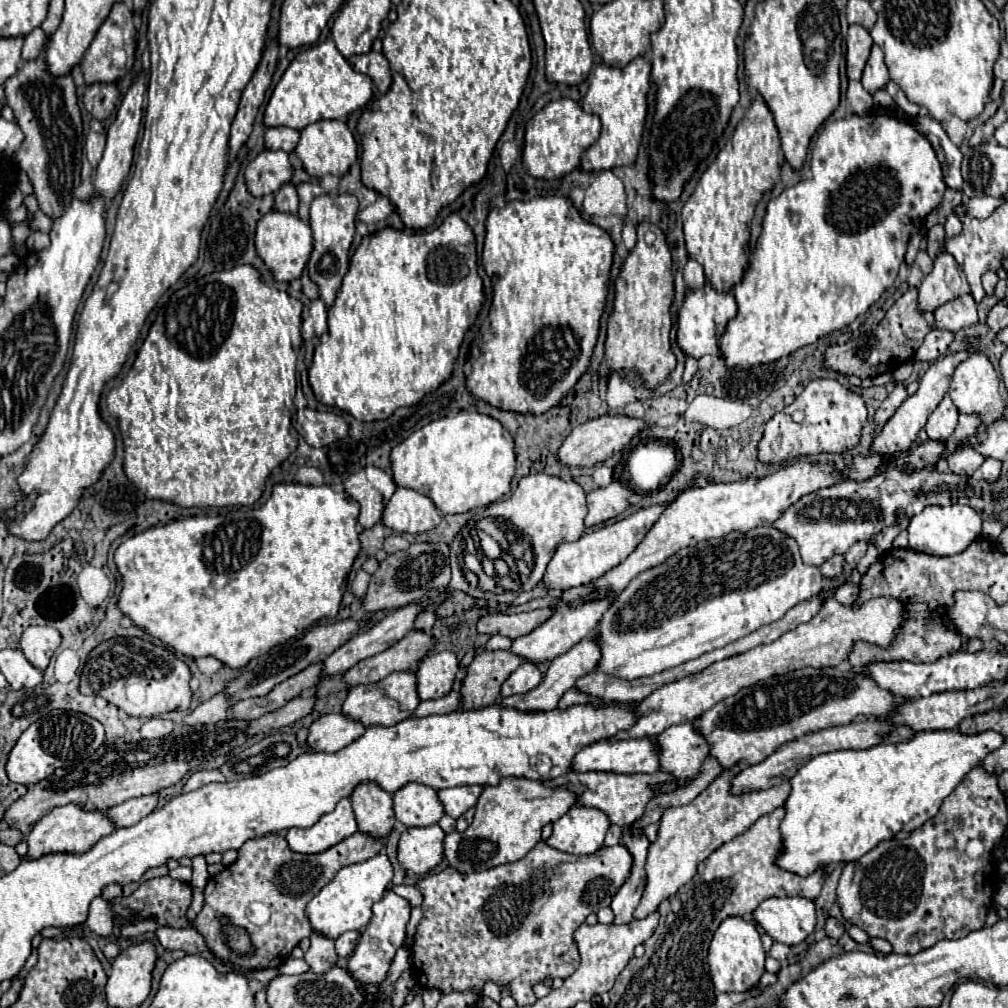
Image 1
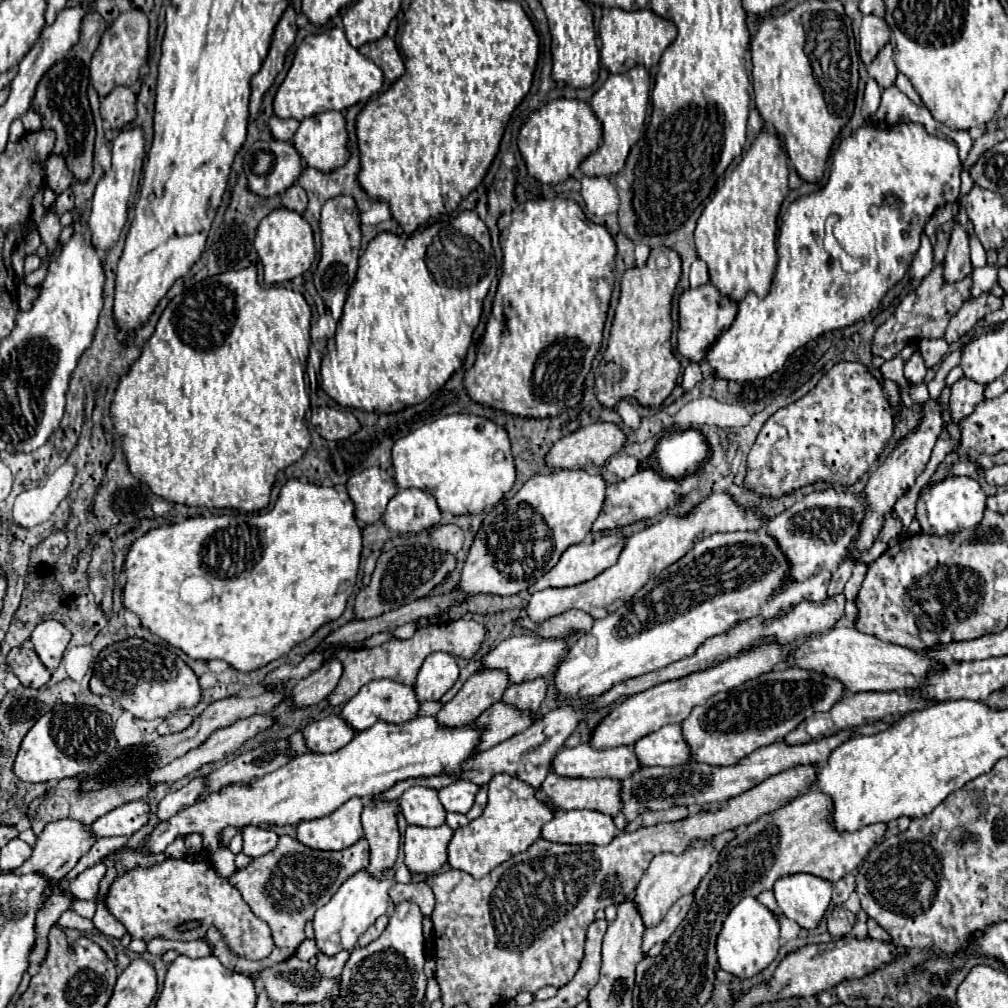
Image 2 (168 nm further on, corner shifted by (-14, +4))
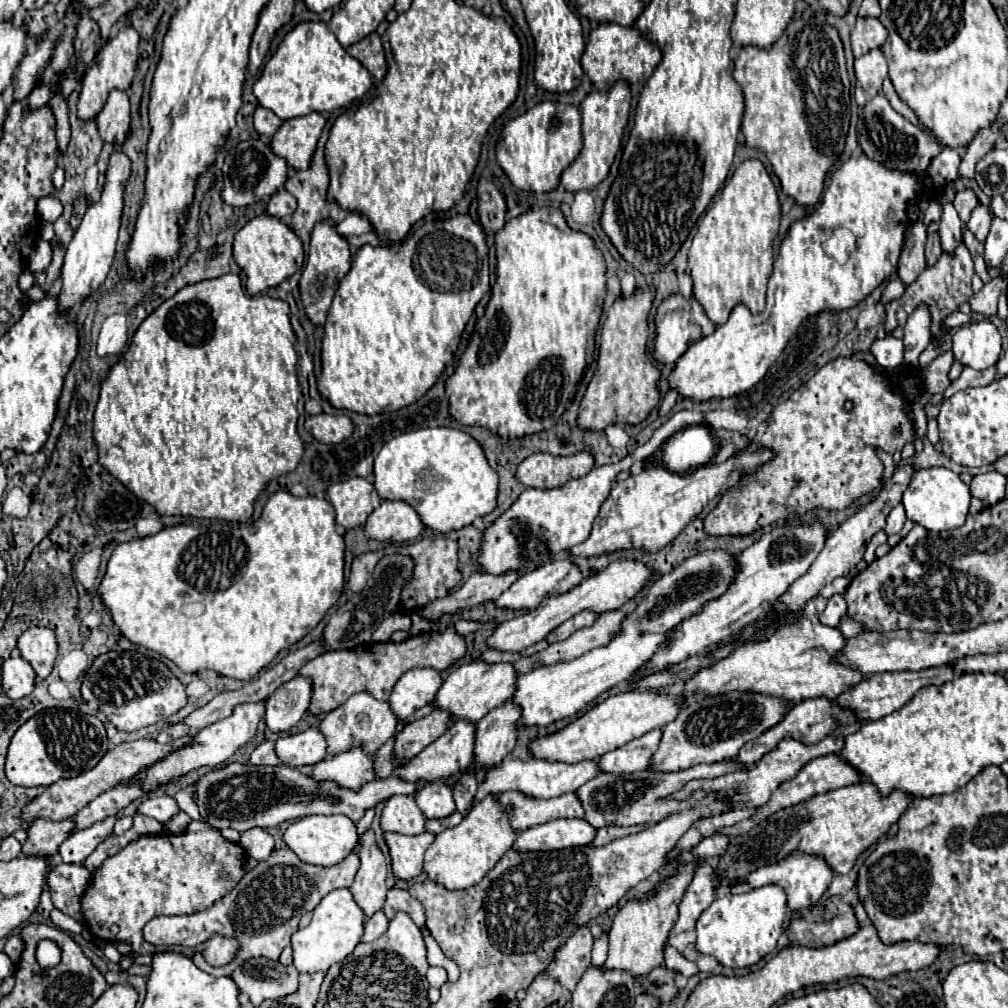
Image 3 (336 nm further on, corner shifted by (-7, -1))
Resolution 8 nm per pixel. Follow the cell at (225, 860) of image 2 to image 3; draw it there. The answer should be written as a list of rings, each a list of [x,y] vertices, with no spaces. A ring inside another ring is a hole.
[[[183,789],[183,791],[175,793],[175,795],[173,795],[173,799],[177,801],[179,809],[181,809],[181,811],[185,811],[191,819],[199,819],[199,821],[201,821],[201,815],[199,815],[197,805],[195,805],[195,801],[193,801],[193,799],[195,799],[193,789]]]

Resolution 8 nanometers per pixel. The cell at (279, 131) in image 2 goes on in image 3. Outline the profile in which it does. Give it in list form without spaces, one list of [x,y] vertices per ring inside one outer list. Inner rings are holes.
[[[257,107],[257,109],[255,109],[255,115],[253,115],[253,123],[255,123],[255,131],[257,131],[259,135],[271,137],[283,121],[281,121],[273,111],[269,111],[269,109],[265,109],[265,107]]]

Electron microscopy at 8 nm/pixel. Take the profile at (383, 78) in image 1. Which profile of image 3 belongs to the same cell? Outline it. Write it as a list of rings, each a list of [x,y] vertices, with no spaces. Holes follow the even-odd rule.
[[[369,33],[365,39],[353,43],[347,47],[349,55],[353,55],[367,71],[373,75],[373,79],[381,81],[387,73],[387,63],[385,63],[385,51],[381,45],[381,39],[377,33]]]

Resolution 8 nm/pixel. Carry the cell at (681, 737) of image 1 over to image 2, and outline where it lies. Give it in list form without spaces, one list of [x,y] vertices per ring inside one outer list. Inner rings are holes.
[[[680,724],[662,726],[634,744],[634,752],[642,766],[680,766],[692,762],[692,752],[682,736]]]

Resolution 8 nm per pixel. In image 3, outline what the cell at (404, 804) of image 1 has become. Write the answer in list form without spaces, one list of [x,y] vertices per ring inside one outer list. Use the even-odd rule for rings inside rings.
[[[393,795],[385,801],[381,811],[381,829],[403,835],[419,835],[425,831],[425,817],[409,795]]]

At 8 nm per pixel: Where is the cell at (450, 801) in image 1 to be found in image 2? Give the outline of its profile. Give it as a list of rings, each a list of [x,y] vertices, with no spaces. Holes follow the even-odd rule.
[[[456,780],[452,782],[450,786],[442,788],[440,790],[440,802],[444,804],[444,808],[448,812],[458,812],[458,814],[466,814],[472,804],[474,804],[474,798],[478,794],[482,786],[474,784],[474,782],[468,782],[468,780]]]

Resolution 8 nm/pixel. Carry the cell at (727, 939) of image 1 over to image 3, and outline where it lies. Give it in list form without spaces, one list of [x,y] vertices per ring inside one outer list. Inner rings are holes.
[[[769,883],[741,895],[725,895],[715,899],[697,919],[695,949],[703,955],[713,955],[721,965],[731,969],[751,967],[767,953],[775,951],[777,939],[783,933],[787,913],[787,895],[783,887]]]

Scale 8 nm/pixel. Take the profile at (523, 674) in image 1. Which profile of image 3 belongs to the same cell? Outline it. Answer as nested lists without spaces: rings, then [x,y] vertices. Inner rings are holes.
[[[507,701],[505,705],[489,711],[485,719],[477,721],[473,761],[469,767],[489,769],[499,765],[515,747],[519,717],[519,707]]]

